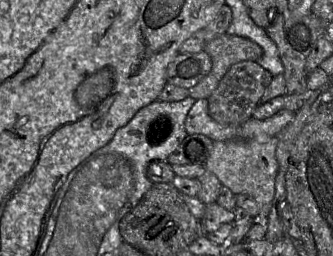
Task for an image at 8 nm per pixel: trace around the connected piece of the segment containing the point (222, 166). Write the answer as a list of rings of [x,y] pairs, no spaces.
[[[277,137],[266,140],[231,139],[214,141],[204,167],[213,173],[221,184],[235,194],[251,196],[258,208],[259,215],[255,221],[266,221],[275,195],[275,179],[278,173],[278,162],[275,156]]]

